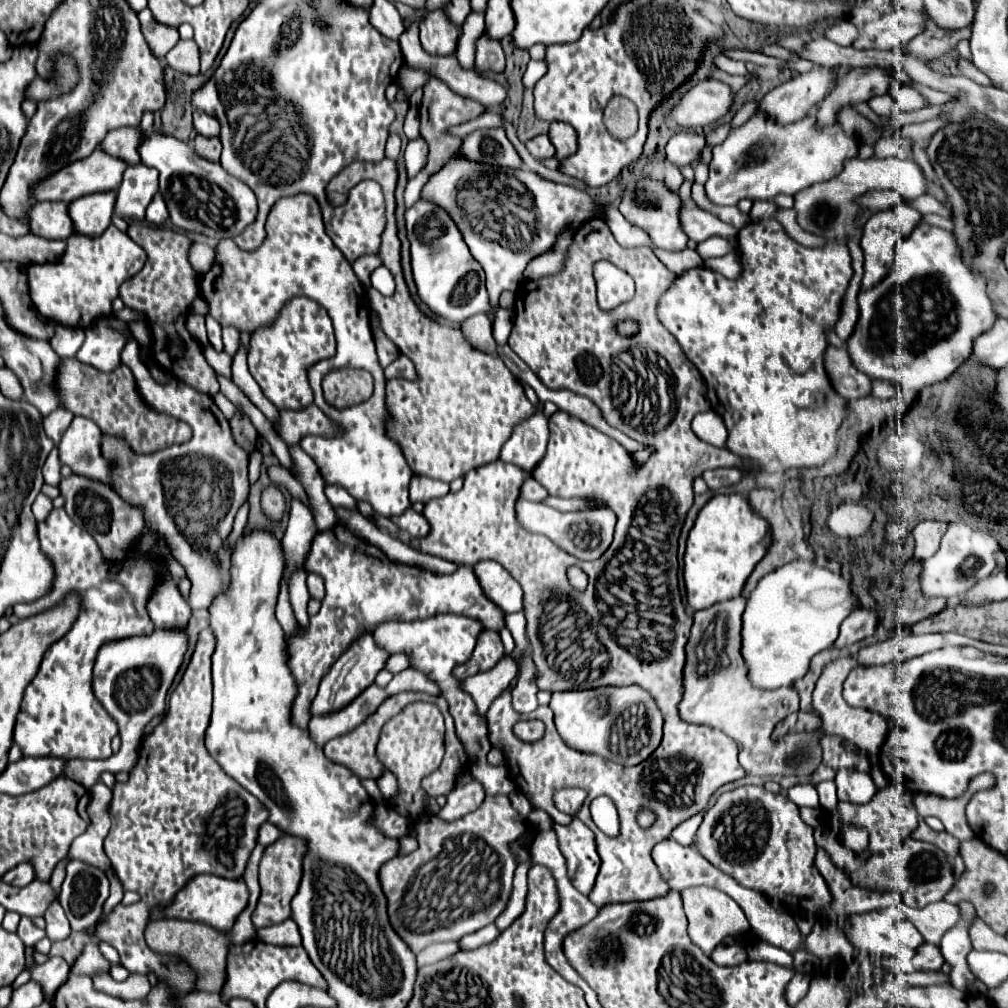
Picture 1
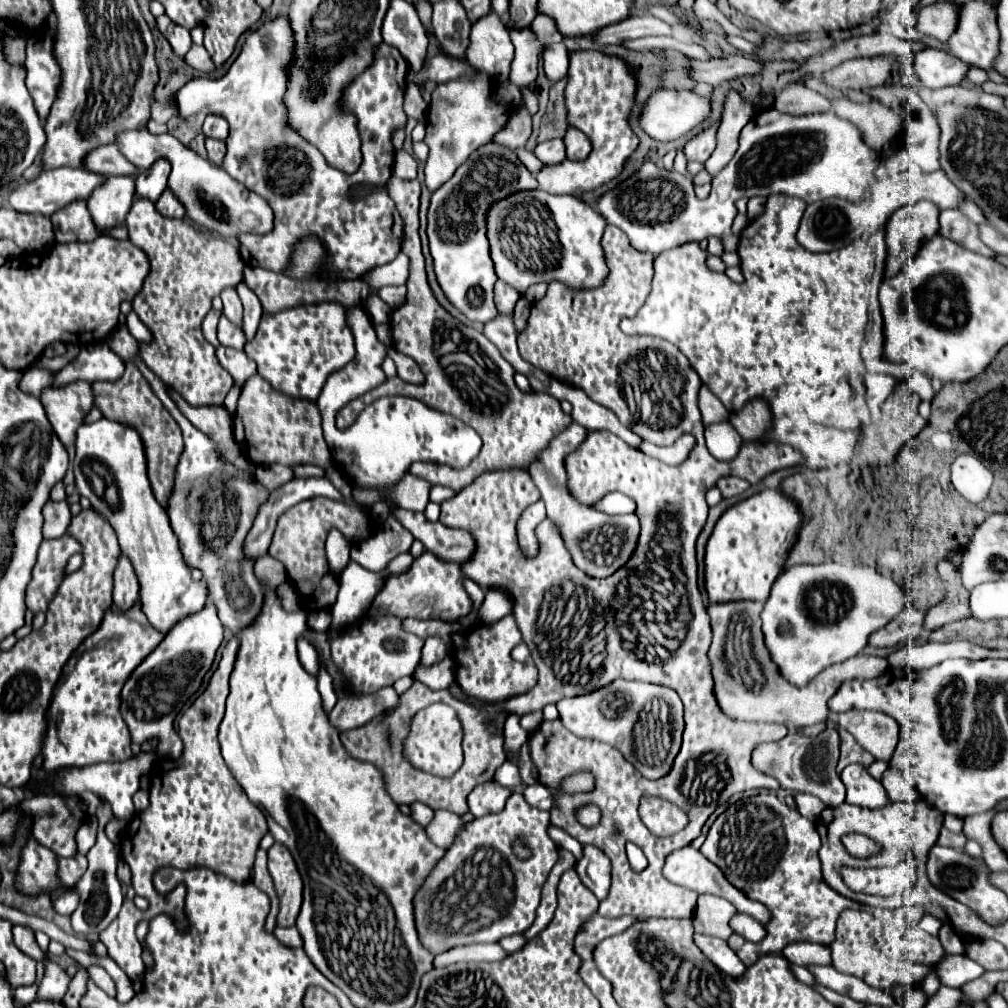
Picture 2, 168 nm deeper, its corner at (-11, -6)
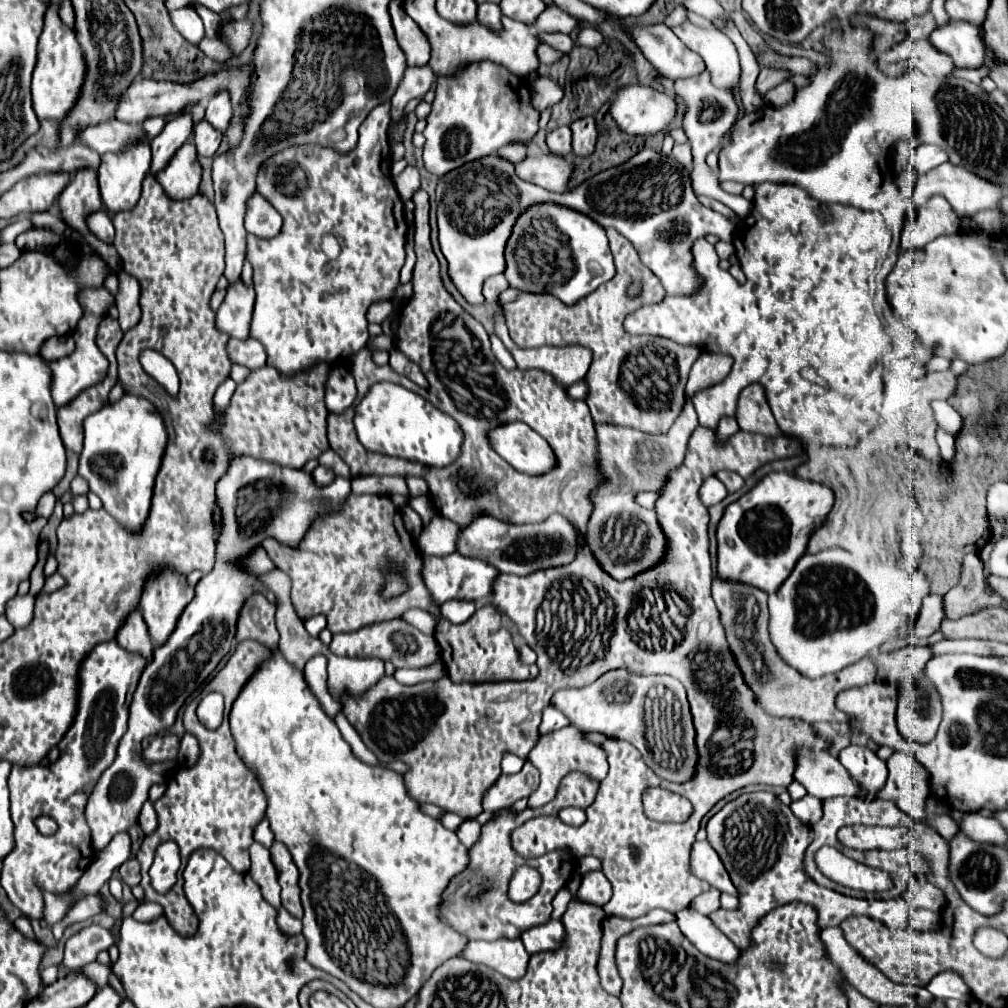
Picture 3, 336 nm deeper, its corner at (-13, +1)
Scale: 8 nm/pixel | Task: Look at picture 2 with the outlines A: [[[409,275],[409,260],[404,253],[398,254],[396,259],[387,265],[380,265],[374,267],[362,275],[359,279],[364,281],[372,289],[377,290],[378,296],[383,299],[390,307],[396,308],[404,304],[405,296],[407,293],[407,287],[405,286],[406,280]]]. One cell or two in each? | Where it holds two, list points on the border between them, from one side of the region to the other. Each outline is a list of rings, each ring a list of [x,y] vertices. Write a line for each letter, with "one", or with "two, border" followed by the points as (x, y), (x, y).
A: two, border (404, 285), (388, 284), (381, 286), (377, 290)

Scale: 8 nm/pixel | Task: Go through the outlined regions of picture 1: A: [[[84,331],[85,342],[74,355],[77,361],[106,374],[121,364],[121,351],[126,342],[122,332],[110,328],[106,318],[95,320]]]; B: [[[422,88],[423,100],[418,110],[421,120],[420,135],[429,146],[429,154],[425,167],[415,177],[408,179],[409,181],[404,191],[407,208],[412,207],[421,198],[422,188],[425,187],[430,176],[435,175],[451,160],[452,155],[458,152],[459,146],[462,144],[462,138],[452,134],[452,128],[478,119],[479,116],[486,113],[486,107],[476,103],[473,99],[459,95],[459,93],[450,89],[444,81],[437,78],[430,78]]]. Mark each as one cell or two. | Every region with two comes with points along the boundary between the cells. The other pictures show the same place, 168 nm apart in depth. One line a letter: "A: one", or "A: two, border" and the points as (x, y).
A: one
B: one

